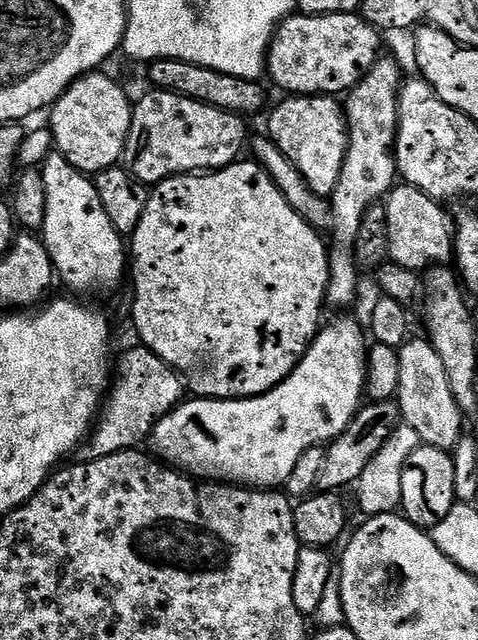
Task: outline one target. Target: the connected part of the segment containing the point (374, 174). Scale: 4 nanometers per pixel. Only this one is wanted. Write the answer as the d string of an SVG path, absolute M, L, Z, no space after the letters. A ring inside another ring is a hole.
M387 55L380 56L373 67L346 94L347 150L341 167L341 179L329 198L333 211L333 223L329 230L329 283L326 304L335 311L347 311L359 293L361 270L355 259L357 231L361 231L361 219L371 205L378 205L397 184L395 168L395 136L399 130L399 90L403 88L405 74L399 65Z

